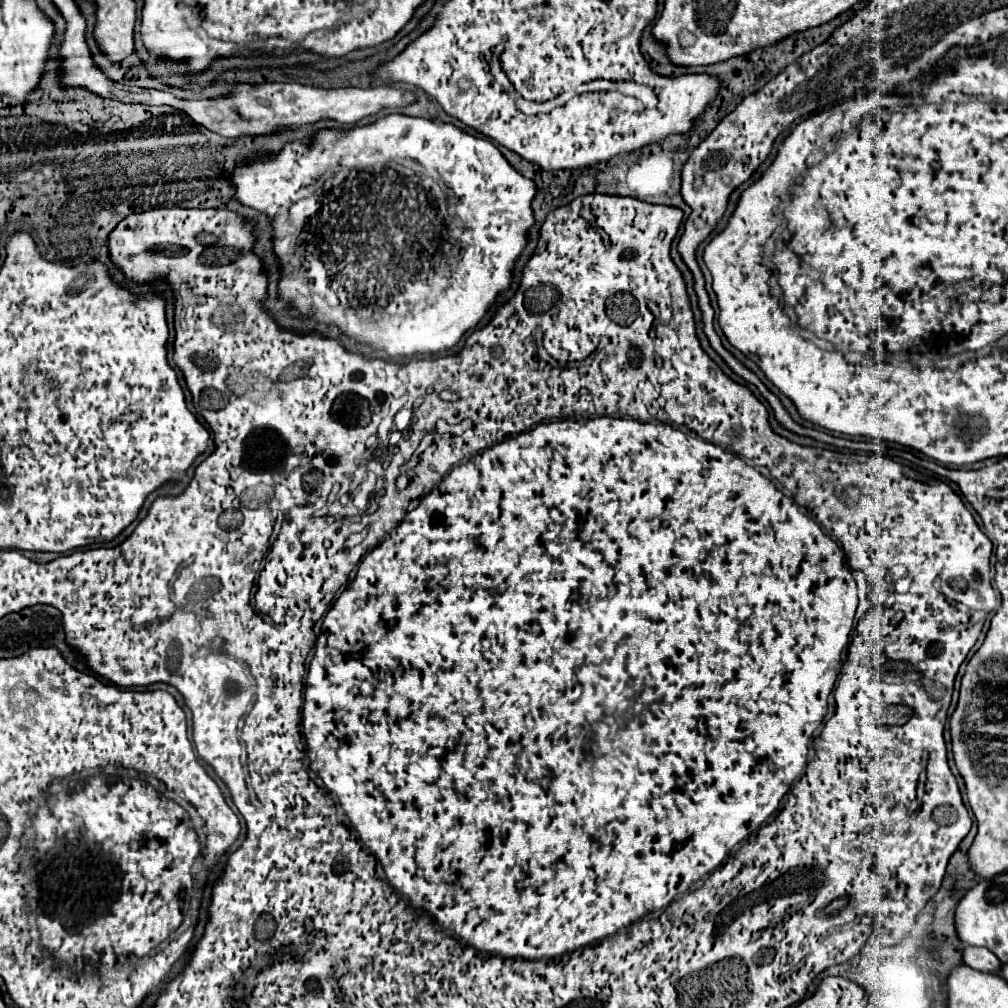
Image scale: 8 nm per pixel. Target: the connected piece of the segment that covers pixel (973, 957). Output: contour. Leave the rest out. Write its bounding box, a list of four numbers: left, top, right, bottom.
[963,946,1001,972]

